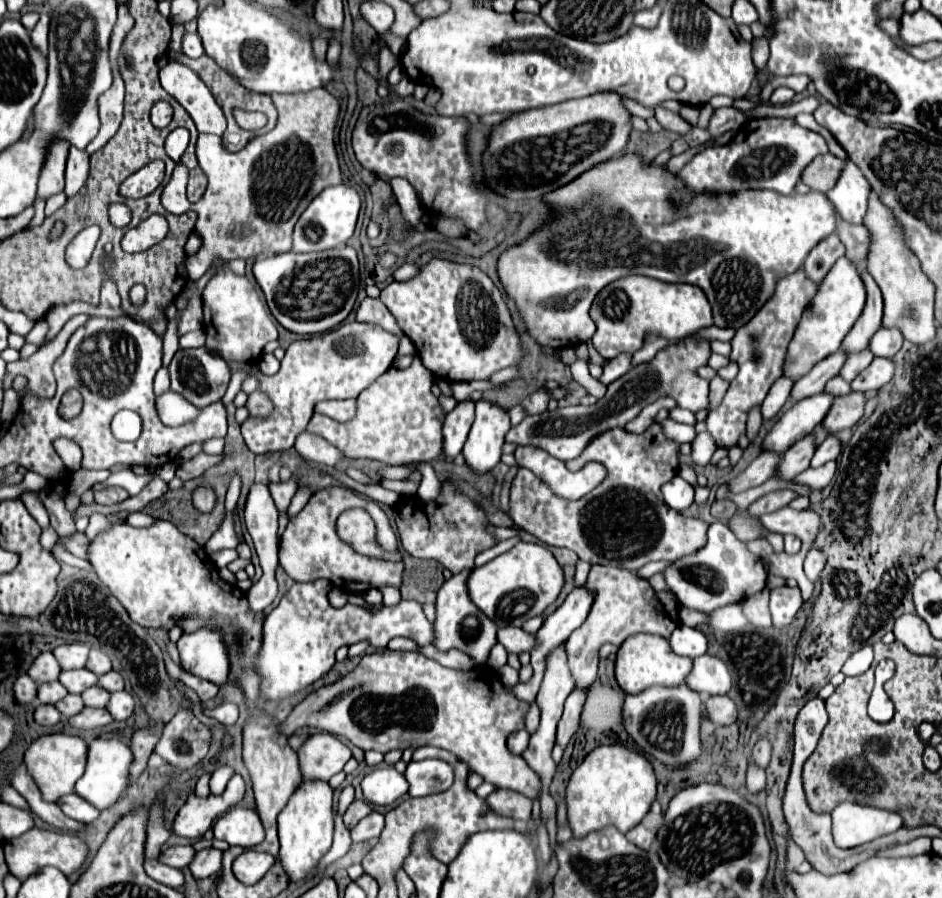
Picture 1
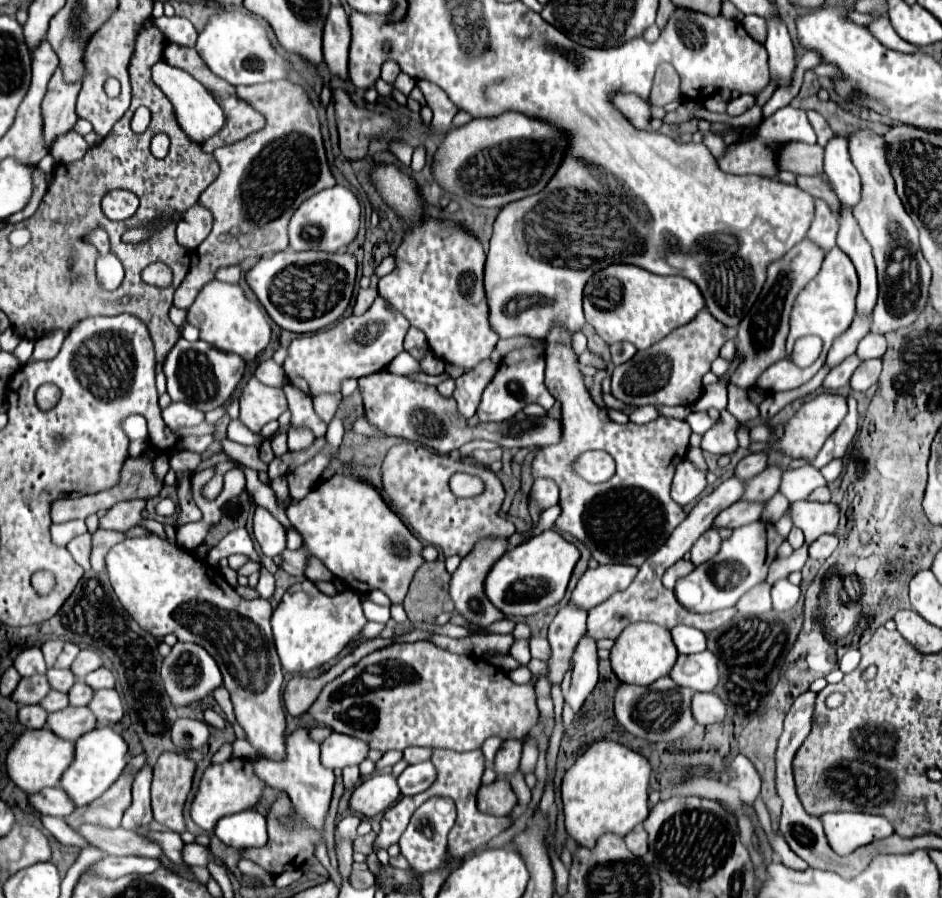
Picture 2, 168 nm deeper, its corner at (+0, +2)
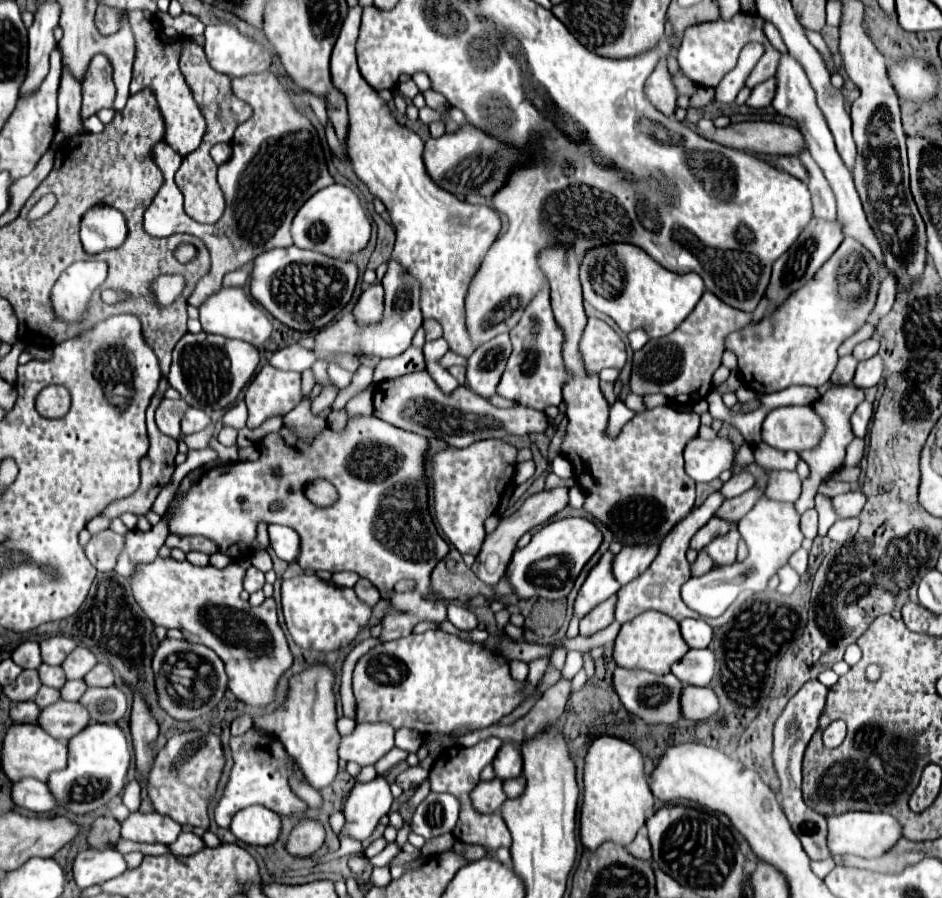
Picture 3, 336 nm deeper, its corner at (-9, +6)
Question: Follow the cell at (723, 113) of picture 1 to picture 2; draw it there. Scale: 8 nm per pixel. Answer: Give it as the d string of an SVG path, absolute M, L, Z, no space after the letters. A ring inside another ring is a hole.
M741 94L739 98L731 100L727 106L727 114L729 116L739 116L743 112L747 112L751 106L755 106L755 96L753 94Z

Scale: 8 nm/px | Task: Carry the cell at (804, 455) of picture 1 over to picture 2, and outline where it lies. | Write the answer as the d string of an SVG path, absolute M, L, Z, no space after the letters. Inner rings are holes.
M765 468L759 476L749 480L749 488L745 488L745 496L741 496L741 500L767 502L779 490L781 474L783 470L779 468Z

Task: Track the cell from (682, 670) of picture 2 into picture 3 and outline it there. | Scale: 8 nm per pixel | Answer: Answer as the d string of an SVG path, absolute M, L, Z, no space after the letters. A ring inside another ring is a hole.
M710 648L688 650L684 658L672 666L672 674L678 676L684 684L710 686L716 674L716 656Z

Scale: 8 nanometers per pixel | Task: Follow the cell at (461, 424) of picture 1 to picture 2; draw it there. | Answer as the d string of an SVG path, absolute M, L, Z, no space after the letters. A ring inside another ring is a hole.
M483 360L481 364L473 366L473 370L467 370L463 376L459 376L457 388L453 392L453 398L457 400L459 412L465 418L471 418L477 412L481 394L485 390L485 386L493 380L497 372L497 364L493 360Z

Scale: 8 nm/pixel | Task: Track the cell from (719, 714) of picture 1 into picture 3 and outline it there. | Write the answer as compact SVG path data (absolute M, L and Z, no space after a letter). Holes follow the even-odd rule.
M686 686L686 692L682 692L682 714L688 720L706 720L712 718L720 710L718 696L712 688L698 688L698 686Z

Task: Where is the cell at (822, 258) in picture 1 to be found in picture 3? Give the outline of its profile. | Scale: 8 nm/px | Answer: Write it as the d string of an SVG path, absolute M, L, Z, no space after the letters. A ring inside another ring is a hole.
M804 152L800 156L800 160L802 160L802 164L806 166L806 170L810 174L808 188L810 188L810 194L812 194L814 216L816 218L822 218L822 220L834 222L836 220L836 198L834 198L834 192L832 192L828 180L824 178L822 170L814 164L810 152Z

